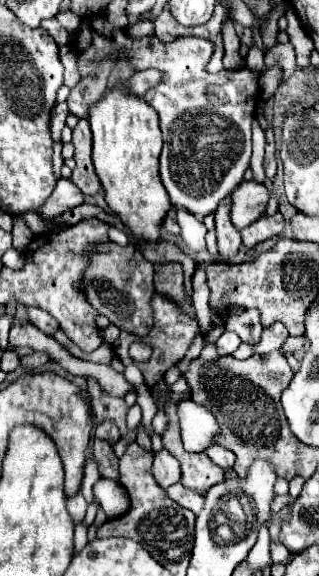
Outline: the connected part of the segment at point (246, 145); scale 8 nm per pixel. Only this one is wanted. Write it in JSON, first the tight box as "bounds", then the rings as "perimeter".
{"bounds":[76,17,260,219],"perimeter":[[[106,17],[84,21],[76,33],[78,71],[94,75],[92,59],[120,53],[130,57],[136,69],[160,69],[164,79],[144,95],[160,117],[164,147],[160,155],[160,179],[168,191],[172,209],[186,209],[198,219],[214,213],[218,203],[232,193],[248,169],[252,153],[252,123],[256,101],[260,95],[258,77],[250,69],[208,73],[206,65],[214,53],[214,45],[202,37],[178,37],[172,43],[160,43],[154,37],[130,41],[124,31],[114,31]]]}

